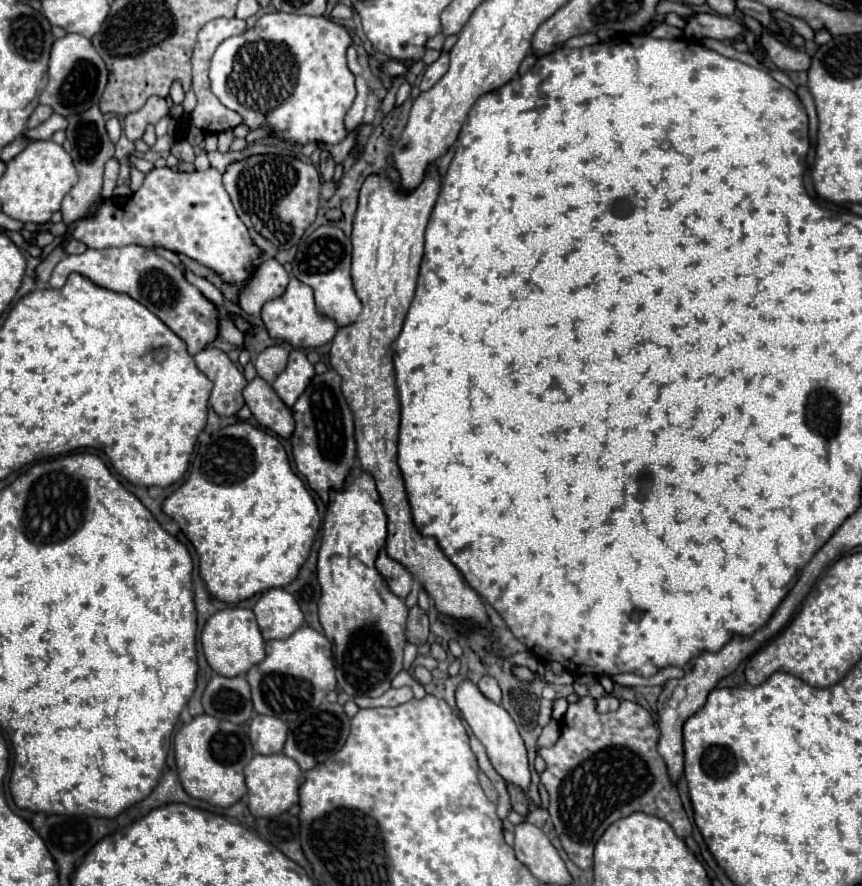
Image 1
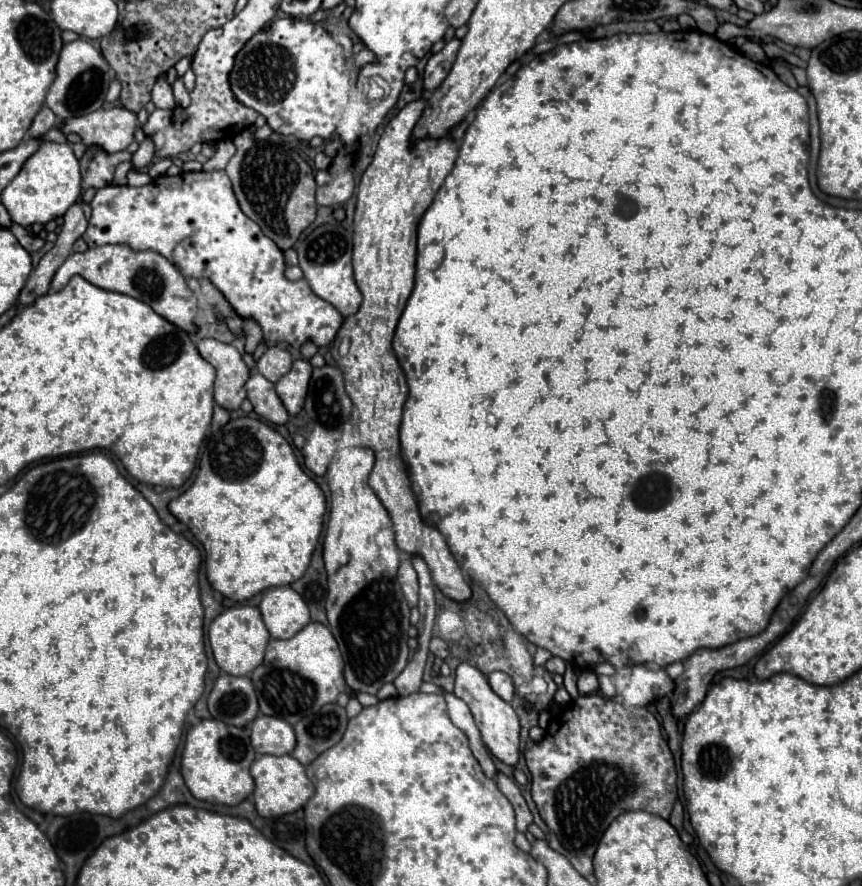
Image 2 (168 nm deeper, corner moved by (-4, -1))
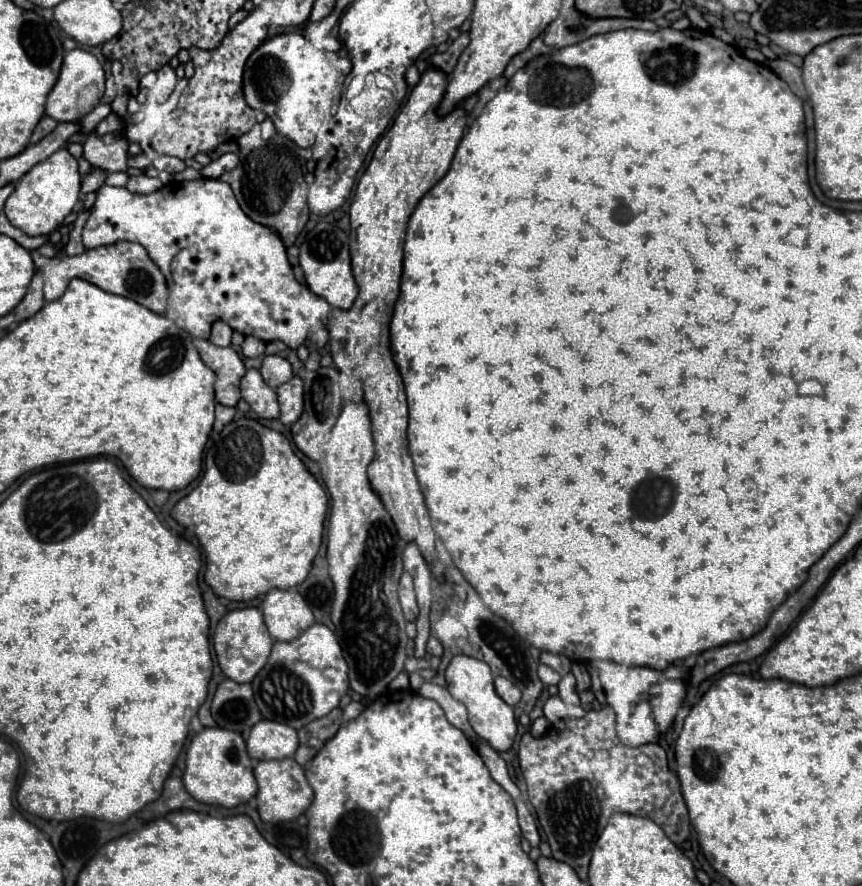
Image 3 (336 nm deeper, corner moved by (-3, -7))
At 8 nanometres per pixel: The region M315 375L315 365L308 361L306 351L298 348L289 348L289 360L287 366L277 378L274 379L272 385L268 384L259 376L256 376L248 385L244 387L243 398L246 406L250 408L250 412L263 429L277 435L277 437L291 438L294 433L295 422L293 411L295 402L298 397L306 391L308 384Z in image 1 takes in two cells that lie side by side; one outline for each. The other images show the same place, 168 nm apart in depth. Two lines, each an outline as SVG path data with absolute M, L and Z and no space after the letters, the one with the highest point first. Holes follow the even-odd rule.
M291 347L287 366L274 379L272 388L282 402L292 409L298 397L306 391L314 375L315 365L308 361L306 351Z
M256 376L244 387L243 398L251 414L263 429L277 437L291 438L295 427L293 411L282 402L272 385Z

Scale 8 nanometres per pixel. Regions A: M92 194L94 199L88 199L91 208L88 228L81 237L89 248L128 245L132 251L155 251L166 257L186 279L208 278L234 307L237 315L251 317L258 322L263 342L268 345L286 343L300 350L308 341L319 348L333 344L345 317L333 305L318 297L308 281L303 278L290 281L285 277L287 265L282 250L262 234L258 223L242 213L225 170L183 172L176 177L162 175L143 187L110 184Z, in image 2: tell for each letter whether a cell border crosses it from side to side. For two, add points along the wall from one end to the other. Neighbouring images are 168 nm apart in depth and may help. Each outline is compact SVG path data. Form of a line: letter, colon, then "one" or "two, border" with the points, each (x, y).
A: one

